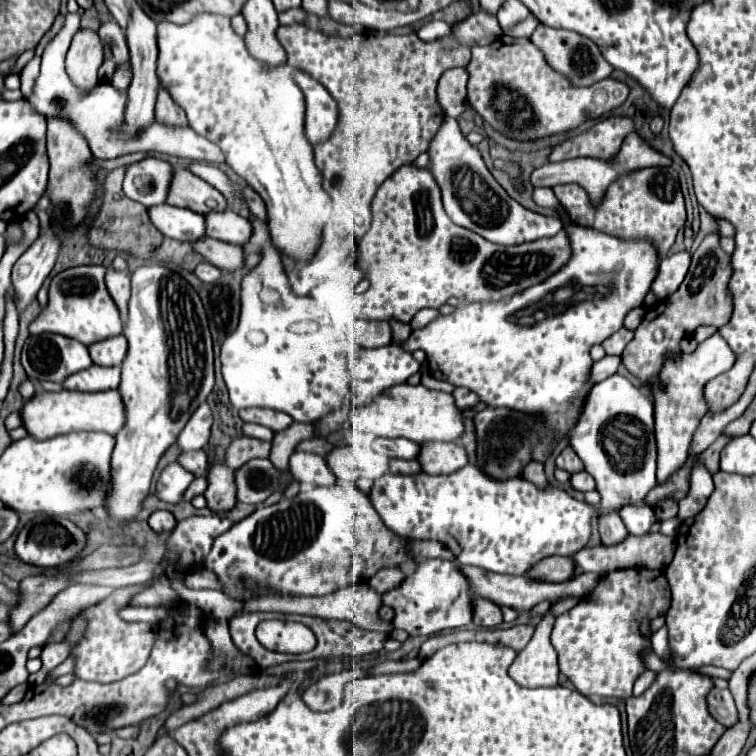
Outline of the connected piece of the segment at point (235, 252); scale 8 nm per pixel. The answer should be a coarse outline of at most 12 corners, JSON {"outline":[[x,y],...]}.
{"outline":[[201,238],[193,246],[219,270],[235,272],[245,264],[241,246]]}

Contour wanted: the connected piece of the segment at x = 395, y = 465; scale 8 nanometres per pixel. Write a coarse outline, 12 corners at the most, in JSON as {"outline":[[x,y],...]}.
{"outline":[[391,460],[391,474],[419,474],[417,460]]}

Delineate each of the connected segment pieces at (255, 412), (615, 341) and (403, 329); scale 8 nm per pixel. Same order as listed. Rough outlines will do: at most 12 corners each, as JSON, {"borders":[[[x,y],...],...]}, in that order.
{"borders":[[[247,408],[243,422],[261,424],[273,432],[287,430],[291,416],[269,408]],[[621,328],[603,342],[607,354],[621,354],[633,332]],[[389,322],[393,340],[403,342],[411,334],[405,322]]]}

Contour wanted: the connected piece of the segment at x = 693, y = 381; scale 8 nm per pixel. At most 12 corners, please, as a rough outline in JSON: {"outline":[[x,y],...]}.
{"outline":[[713,334],[667,360],[655,390],[657,482],[689,460],[703,386],[735,354]]}

